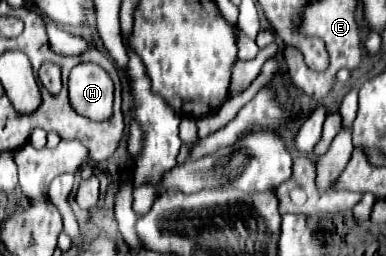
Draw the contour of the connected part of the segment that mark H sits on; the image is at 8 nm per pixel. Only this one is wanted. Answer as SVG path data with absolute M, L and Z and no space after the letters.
M79 63L69 73L69 101L91 121L111 119L114 86L109 73L95 63Z

